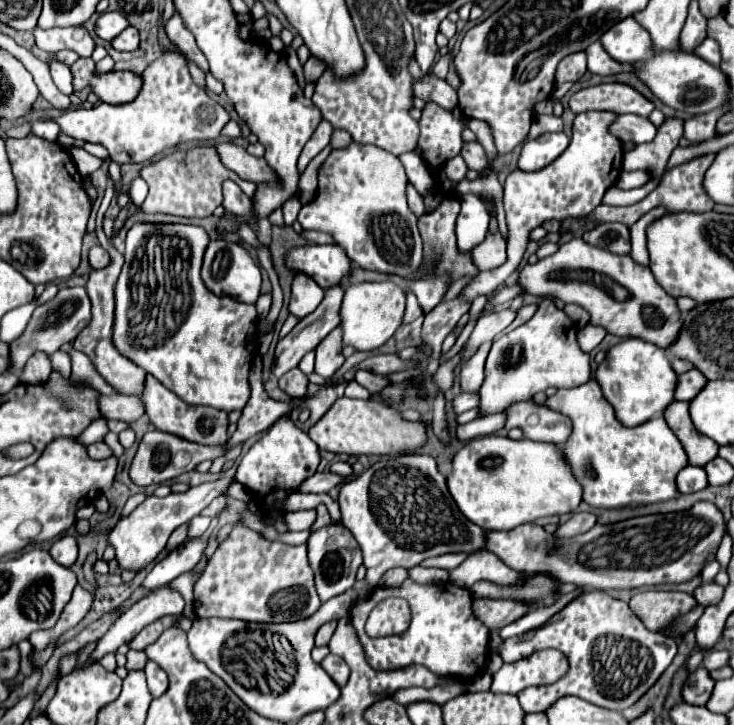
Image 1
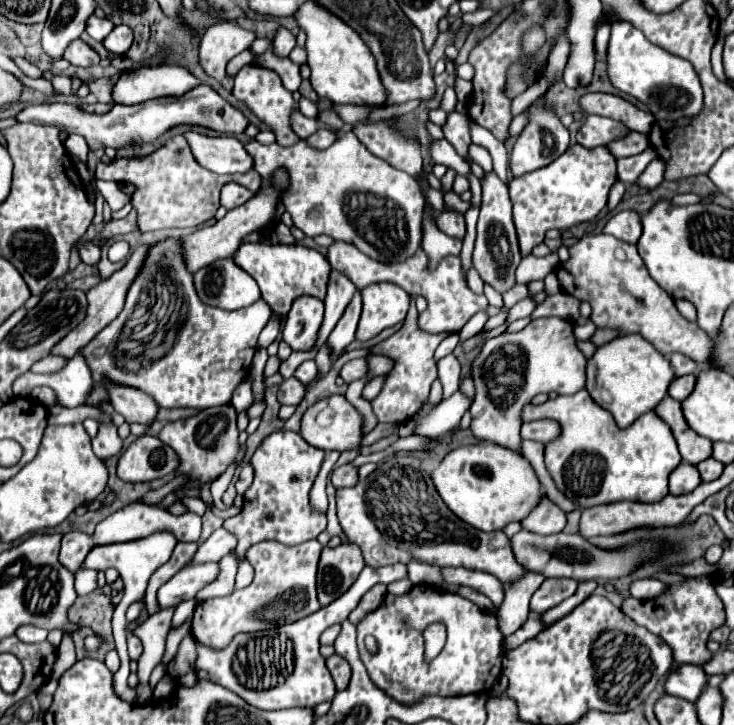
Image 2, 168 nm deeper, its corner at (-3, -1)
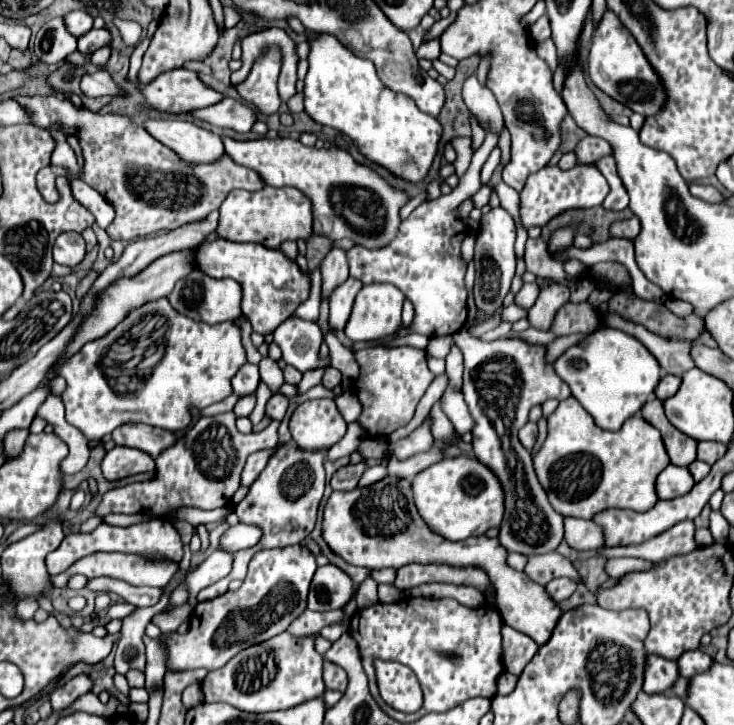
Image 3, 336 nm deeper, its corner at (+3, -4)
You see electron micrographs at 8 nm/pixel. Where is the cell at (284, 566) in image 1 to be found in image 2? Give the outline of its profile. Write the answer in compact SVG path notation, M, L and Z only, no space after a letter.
M273 540L255 544L247 552L247 560L255 568L255 580L247 588L235 590L225 598L201 602L191 622L193 638L213 650L223 650L237 634L279 628L317 612L321 606L317 600L315 576L321 550L323 546L317 540L297 546L285 546Z

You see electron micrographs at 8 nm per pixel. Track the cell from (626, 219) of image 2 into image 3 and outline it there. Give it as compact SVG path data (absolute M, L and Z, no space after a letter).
M631 217L631 219L623 219L623 221L615 221L609 227L611 237L625 237L625 239L635 239L639 235L639 219Z

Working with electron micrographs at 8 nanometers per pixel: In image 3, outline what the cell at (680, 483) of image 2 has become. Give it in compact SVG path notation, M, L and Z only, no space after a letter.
M667 465L655 483L657 495L659 499L675 499L681 497L685 493L689 493L693 489L695 481L689 473L687 467L677 467L677 465Z

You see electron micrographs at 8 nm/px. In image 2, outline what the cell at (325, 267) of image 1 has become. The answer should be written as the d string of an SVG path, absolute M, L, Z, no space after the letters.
M255 242L255 244L241 244L233 254L233 262L255 278L255 282L261 288L261 298L271 306L271 310L279 318L285 318L289 314L293 300L297 300L299 296L313 296L319 300L325 298L331 264L327 264L327 258L317 250L305 248L301 244L285 246L285 244Z

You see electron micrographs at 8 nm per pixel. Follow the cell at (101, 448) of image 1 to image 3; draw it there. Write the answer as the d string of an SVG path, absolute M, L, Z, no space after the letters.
M167 297L157 299L129 311L129 315L113 331L101 339L85 343L77 355L61 363L57 375L67 379L67 387L63 391L65 419L81 429L89 441L101 441L105 433L111 433L125 421L163 427L169 431L187 429L193 409L203 409L233 393L231 379L245 363L247 355L237 321L217 325L197 323L179 311L173 311Z

